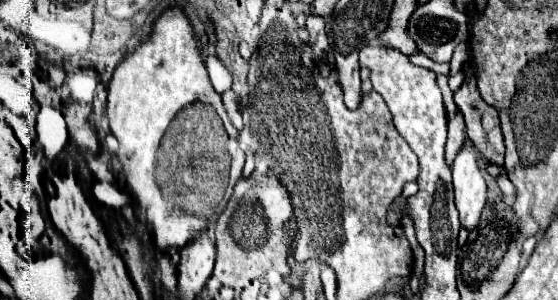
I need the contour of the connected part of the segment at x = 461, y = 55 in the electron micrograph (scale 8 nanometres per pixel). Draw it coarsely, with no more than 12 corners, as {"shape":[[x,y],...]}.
{"shape":[[461,43],[461,49],[455,49],[451,59],[451,73],[461,69],[469,59],[467,43]]}

